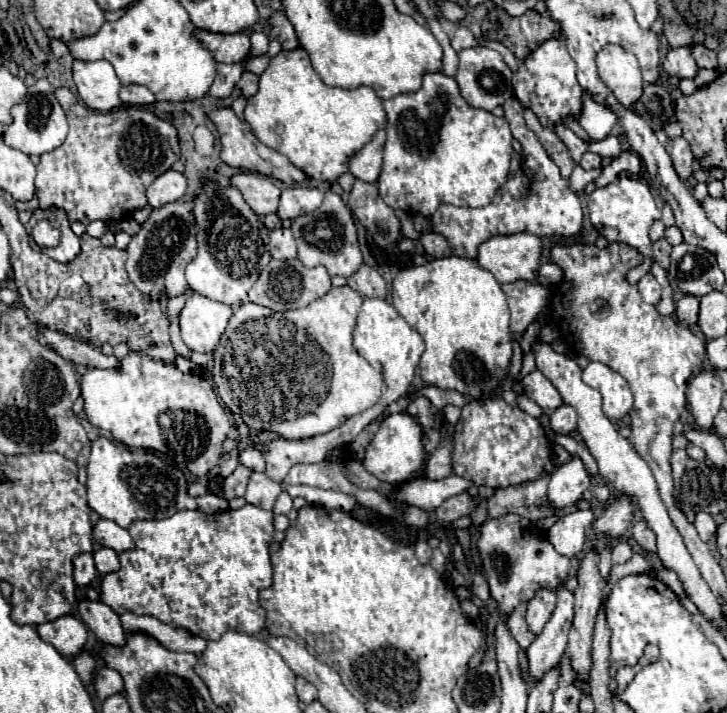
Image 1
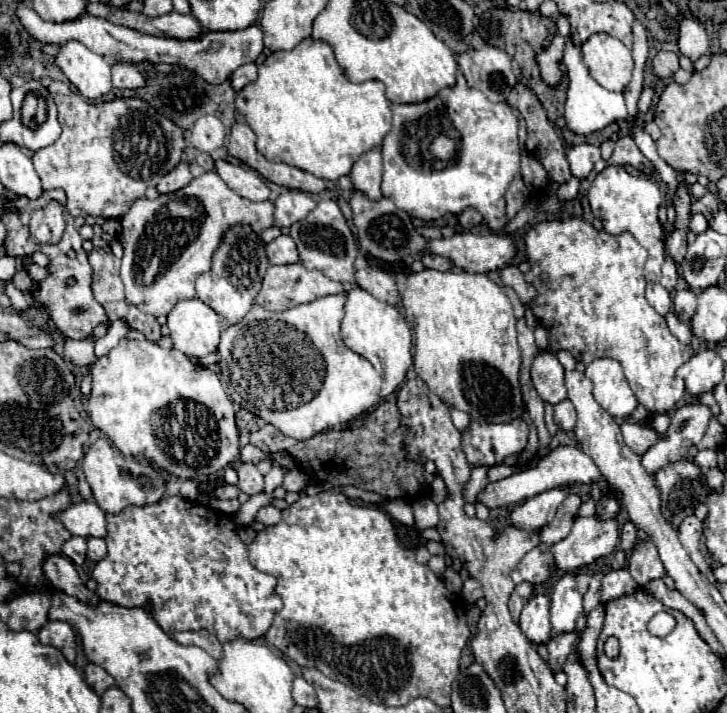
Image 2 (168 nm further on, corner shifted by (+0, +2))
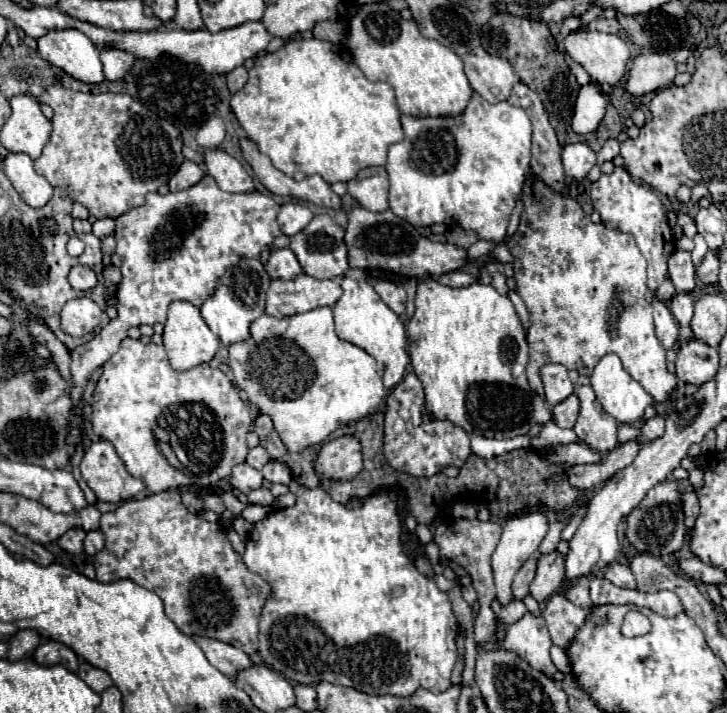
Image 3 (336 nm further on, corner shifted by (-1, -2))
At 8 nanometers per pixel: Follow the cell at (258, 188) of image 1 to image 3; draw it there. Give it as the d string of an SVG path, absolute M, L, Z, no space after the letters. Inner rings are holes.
M205 150L205 166L207 174L211 174L225 192L255 190L253 178L247 174L243 164L225 150Z

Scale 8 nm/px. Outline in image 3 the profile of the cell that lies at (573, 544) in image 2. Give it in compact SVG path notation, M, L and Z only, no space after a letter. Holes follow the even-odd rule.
M559 552L543 554L539 558L535 580L529 586L529 594L539 604L545 602L549 596L553 596L555 592L561 590L563 576L565 576L565 560L561 558L561 554Z

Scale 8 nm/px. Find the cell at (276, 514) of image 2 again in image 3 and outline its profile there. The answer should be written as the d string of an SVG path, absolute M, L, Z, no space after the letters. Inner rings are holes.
M247 504L245 508L243 508L243 512L241 512L241 518L245 518L247 522L259 522L259 520L263 520L267 514L269 514L271 510L269 508L265 508L265 506L257 506L257 504Z

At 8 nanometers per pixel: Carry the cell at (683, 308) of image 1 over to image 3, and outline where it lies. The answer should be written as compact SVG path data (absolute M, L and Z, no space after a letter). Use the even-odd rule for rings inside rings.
M675 294L669 302L671 314L675 316L675 320L681 326L689 326L691 318L693 318L693 298L691 294Z

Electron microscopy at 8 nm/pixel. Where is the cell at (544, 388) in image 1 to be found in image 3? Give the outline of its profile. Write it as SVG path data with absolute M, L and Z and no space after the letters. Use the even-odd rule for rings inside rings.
M545 364L541 368L541 380L545 386L545 400L551 406L563 402L567 396L573 394L573 382L567 368L561 364Z

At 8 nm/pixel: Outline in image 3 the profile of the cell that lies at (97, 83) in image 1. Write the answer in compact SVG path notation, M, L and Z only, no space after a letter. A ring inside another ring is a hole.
M77 28L51 30L37 38L37 54L81 82L99 84L105 78L97 46Z

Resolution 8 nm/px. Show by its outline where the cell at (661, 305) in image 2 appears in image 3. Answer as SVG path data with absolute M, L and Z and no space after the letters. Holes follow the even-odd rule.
M653 298L653 318L655 318L655 334L657 334L659 342L663 344L665 350L671 350L679 338L677 320L669 312L667 304L659 302L657 298Z

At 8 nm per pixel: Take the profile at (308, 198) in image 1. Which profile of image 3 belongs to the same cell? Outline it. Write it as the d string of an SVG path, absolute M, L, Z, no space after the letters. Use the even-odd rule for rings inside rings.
M289 202L281 206L281 212L277 216L277 222L281 226L281 232L285 236L293 236L297 232L301 232L313 218L313 212L309 210L307 204L301 202Z

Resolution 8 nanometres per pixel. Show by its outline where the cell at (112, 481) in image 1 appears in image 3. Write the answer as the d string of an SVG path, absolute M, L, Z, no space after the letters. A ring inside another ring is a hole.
M97 440L85 450L81 476L101 502L123 502L145 490L145 484L127 472L109 440Z

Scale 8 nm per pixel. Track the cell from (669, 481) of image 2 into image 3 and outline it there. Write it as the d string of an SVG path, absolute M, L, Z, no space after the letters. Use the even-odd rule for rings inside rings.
M665 480L653 486L645 498L641 500L639 508L635 508L627 516L627 530L625 538L637 548L637 552L647 552L651 556L665 556L675 554L683 546L685 538L685 524L683 524L683 508L681 508L681 492L677 490L675 480Z

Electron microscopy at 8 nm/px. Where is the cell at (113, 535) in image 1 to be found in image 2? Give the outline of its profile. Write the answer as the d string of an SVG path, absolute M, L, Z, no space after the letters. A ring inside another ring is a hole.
M80 502L70 506L68 510L58 514L58 520L74 534L82 538L104 538L106 528L106 514L100 510L96 502Z

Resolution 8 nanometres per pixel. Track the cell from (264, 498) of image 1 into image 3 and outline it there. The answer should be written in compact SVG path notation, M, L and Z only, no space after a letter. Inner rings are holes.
M247 462L237 464L233 468L231 484L233 484L233 488L239 488L243 494L249 494L251 490L261 488L261 482L263 482L263 474L259 470L255 470L253 466L249 466Z

